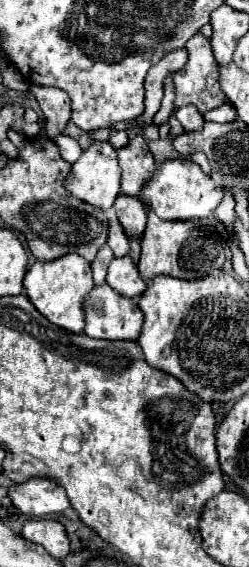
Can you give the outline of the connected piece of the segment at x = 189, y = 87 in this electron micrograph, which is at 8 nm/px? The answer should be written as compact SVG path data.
M195 33L187 45L185 45L187 53L189 53L189 59L185 63L185 67L181 71L177 71L173 75L173 87L175 87L175 109L179 107L185 107L185 105L195 105L201 113L209 111L209 109L215 109L215 107L221 107L225 103L225 95L219 91L217 87L217 61L213 57L213 51L211 51L211 45L209 45L209 39L203 37L201 33Z

